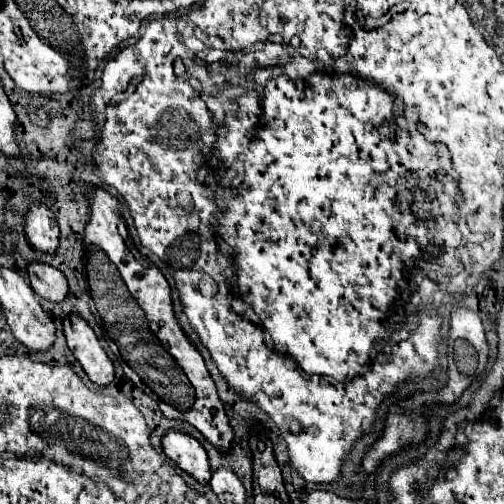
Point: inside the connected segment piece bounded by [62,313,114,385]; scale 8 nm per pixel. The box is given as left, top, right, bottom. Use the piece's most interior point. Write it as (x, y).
(84, 345)

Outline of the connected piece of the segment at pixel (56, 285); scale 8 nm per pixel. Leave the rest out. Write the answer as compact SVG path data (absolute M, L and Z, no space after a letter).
M30 261L28 263L28 279L32 289L48 301L62 301L68 293L68 283L66 277L62 275L62 271L54 269L48 263L40 263L40 261Z

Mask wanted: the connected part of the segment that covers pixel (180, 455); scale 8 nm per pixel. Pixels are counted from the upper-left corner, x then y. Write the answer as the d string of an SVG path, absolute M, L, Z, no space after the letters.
M168 429L162 437L162 449L168 459L172 459L180 469L192 475L198 483L210 481L210 465L204 447L188 433Z

